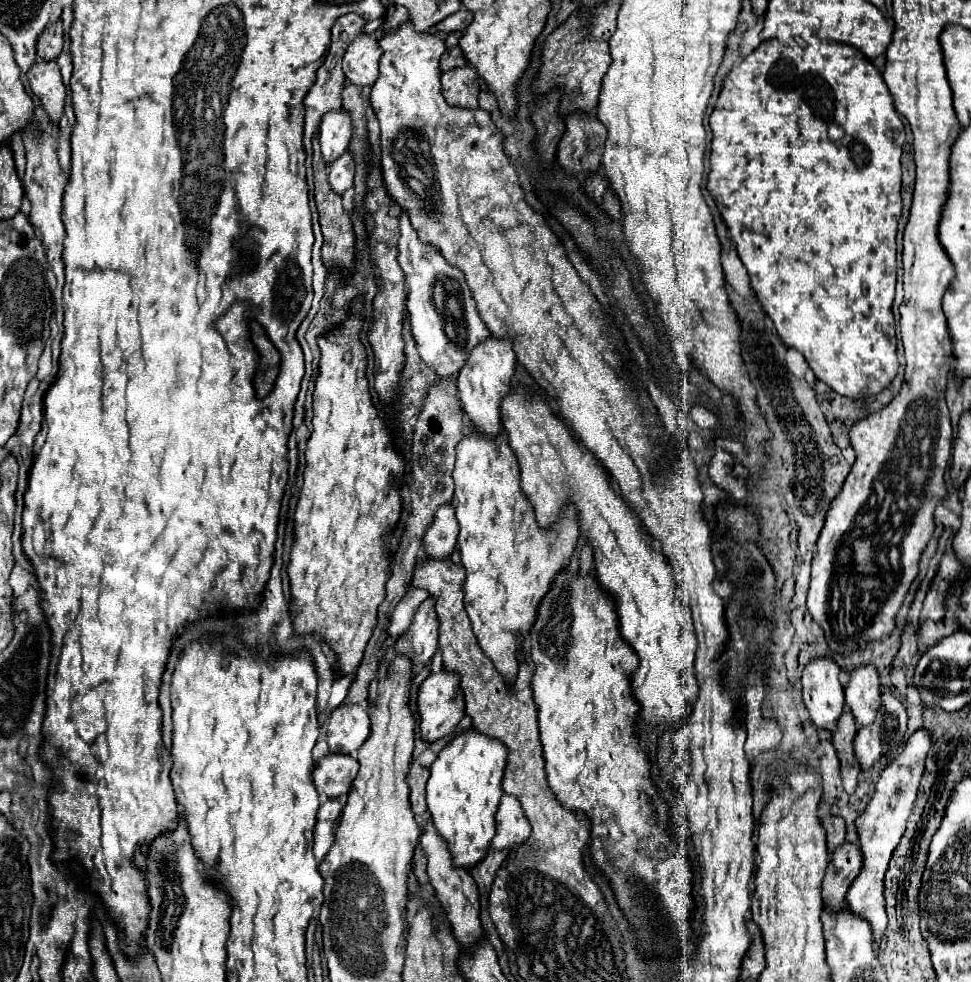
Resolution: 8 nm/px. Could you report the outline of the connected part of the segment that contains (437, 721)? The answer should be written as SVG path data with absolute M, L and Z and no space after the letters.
M452 671L432 673L422 685L418 693L418 713L422 717L422 739L432 743L436 739L448 737L454 733L456 725L464 717L464 693L460 689L460 677Z

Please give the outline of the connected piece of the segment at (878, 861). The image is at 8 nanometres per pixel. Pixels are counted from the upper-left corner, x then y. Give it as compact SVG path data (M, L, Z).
M924 729L916 731L908 739L904 751L880 773L880 779L876 783L876 791L870 803L866 805L864 813L856 819L858 839L864 853L864 867L862 867L862 873L856 877L856 881L850 885L846 893L846 903L850 905L852 913L868 919L868 923L872 925L876 943L880 943L886 931L886 923L888 923L886 911L884 911L884 873L888 869L892 851L898 847L900 837L904 835L904 829L906 829L906 821L912 813L912 805L914 805L916 791L924 773L924 761L926 761L926 753L930 745L932 745L932 739L928 731Z

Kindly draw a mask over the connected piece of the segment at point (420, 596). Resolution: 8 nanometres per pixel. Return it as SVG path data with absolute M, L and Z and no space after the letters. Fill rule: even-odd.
M406 583L406 593L400 599L400 603L396 605L396 609L392 613L392 619L390 619L390 629L388 629L390 637L400 637L400 635L404 635L408 631L408 627L412 625L412 619L414 619L414 613L418 609L418 605L426 597L428 597L428 591L412 587L410 583Z

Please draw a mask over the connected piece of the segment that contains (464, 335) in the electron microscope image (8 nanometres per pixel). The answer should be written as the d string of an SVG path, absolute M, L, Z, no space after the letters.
M400 215L398 261L408 283L406 311L412 325L412 337L420 359L430 367L438 379L450 379L460 373L470 351L490 337L488 327L480 321L464 273L444 261L440 251L422 243L412 229L408 215Z

